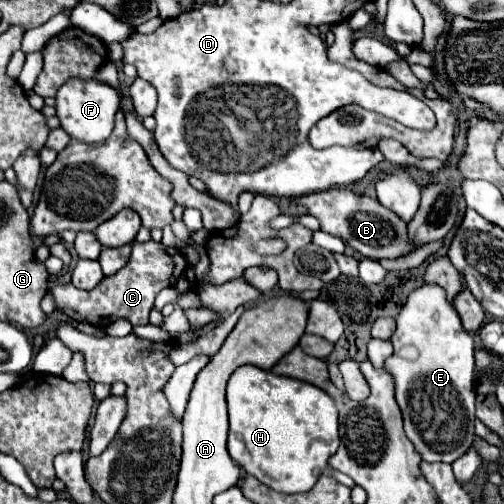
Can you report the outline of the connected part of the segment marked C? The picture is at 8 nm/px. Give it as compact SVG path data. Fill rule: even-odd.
M147 241L147 243L133 243L133 253L129 263L111 277L105 277L95 289L83 291L75 285L57 285L51 289L55 295L55 305L73 321L87 321L95 327L107 327L113 319L127 319L131 325L147 325L149 311L153 309L153 301L157 293L173 283L177 283L179 275L187 269L187 259L181 253L181 261L175 259L173 251L167 249L163 243Z

